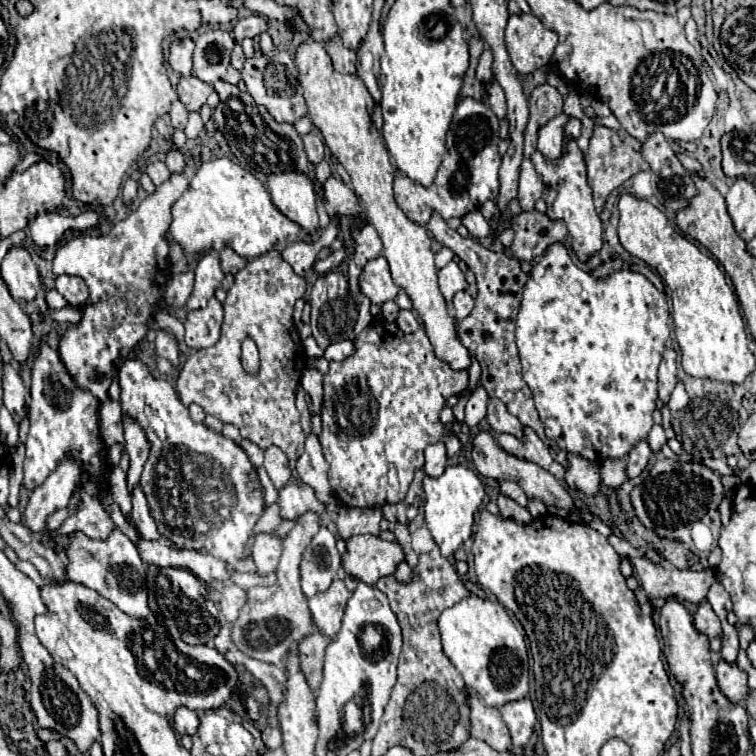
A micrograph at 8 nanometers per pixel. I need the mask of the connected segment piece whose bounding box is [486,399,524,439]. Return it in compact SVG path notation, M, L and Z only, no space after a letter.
M490 399L486 419L488 419L490 427L494 431L498 431L498 433L510 433L510 435L514 435L518 439L524 437L524 425L514 415L510 415L506 405L502 401L498 401L498 399Z

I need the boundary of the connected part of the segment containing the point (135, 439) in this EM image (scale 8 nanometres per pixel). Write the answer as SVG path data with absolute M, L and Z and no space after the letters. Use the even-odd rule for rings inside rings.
M124 417L124 437L126 437L124 447L130 455L130 467L126 471L126 483L128 483L128 491L132 493L140 483L140 473L142 473L142 467L148 459L150 443L146 441L142 427L136 421L130 421L130 417Z

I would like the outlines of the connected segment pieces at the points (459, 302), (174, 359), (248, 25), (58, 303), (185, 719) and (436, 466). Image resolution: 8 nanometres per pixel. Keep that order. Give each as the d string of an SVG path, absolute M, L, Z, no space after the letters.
M458 291L458 293L454 295L452 303L454 303L454 309L456 309L456 319L458 319L458 321L462 321L462 319L472 311L472 307L474 307L474 299L472 299L470 293L466 293L466 291Z
M162 329L156 331L156 353L160 357L170 359L170 363L174 367L178 367L178 363L180 363L180 351L178 351L178 341L176 341L176 337L172 333L162 331Z
M250 15L240 19L238 25L234 25L232 33L234 33L234 41L242 41L244 37L258 37L260 33L268 31L268 21L260 15Z
M46 289L46 305L50 307L50 309L62 309L62 307L66 307L68 303L66 303L66 299L56 291L56 289Z
M176 707L174 711L174 729L180 735L194 735L198 731L198 715L194 711L190 711L188 707Z
M434 443L434 445L428 445L426 451L426 463L424 463L424 471L426 475L430 477L440 477L446 469L446 463L448 463L448 453L446 453L446 445L444 443Z

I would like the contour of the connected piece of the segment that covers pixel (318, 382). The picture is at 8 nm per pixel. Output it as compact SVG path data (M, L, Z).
M306 369L300 383L302 383L304 391L312 397L310 411L314 413L314 409L322 407L322 373L316 371L316 369Z

